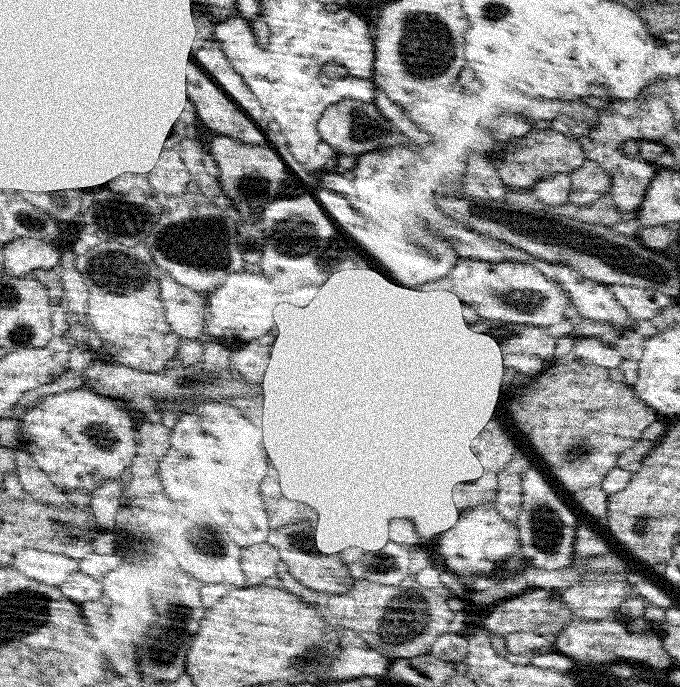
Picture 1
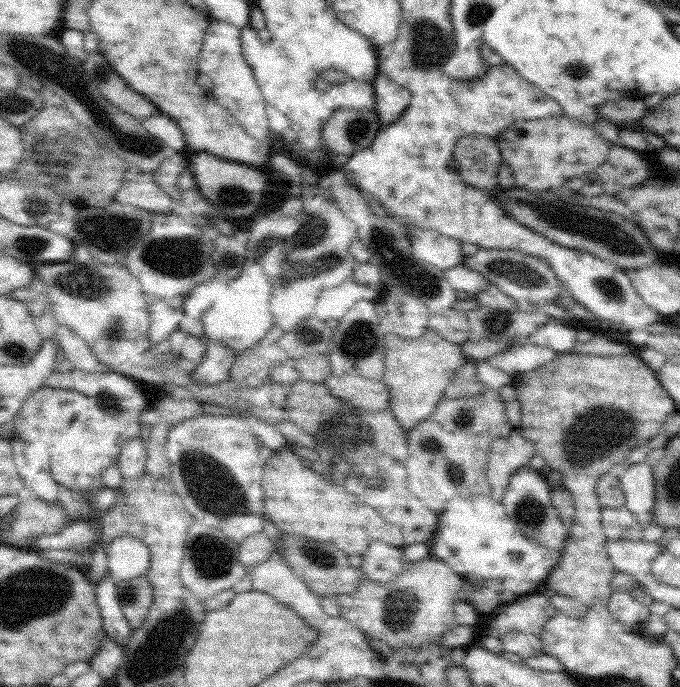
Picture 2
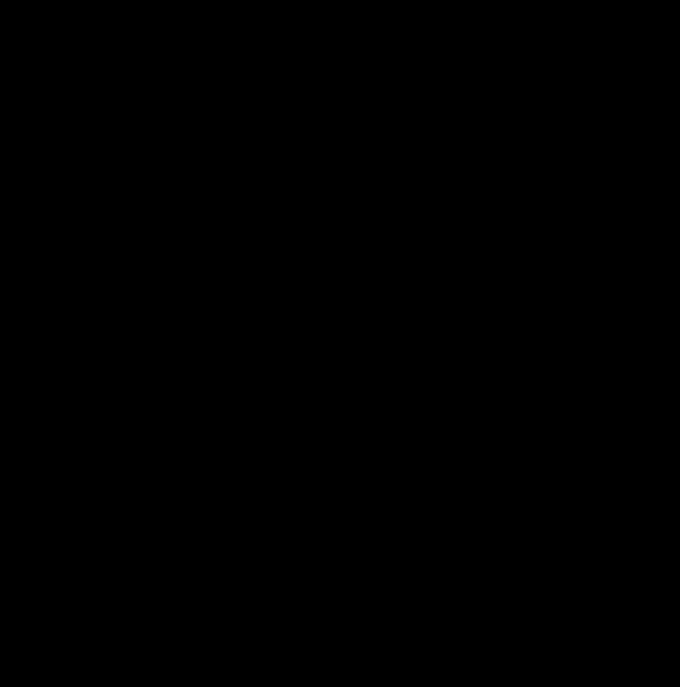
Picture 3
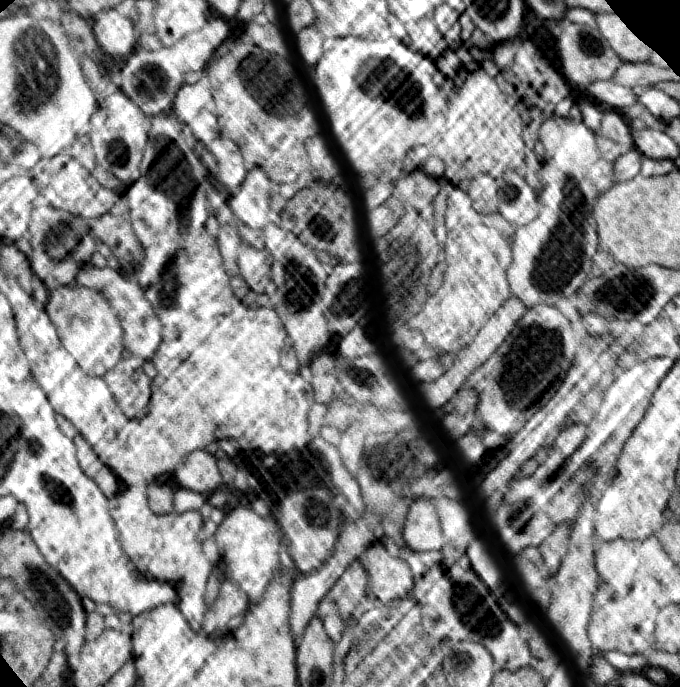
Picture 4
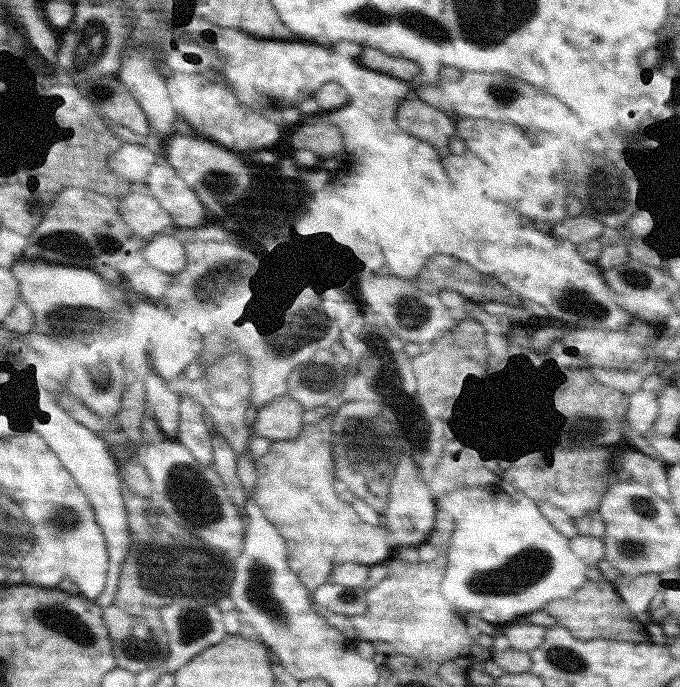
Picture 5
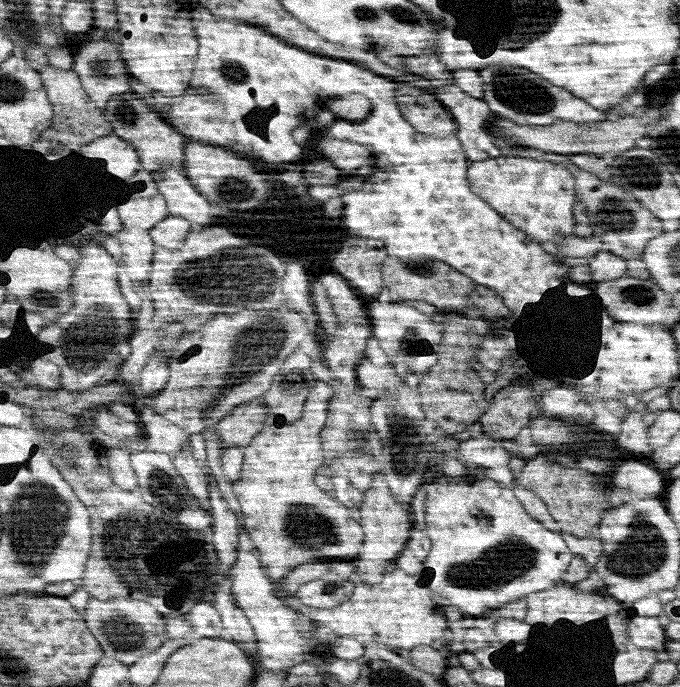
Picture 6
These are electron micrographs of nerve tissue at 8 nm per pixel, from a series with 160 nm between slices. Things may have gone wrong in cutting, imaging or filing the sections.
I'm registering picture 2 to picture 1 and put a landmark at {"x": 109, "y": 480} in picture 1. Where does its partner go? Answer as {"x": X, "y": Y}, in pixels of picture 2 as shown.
{"x": 125, "y": 461}

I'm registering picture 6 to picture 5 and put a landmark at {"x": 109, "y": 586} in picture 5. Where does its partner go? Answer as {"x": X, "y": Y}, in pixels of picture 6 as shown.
{"x": 90, "y": 580}

